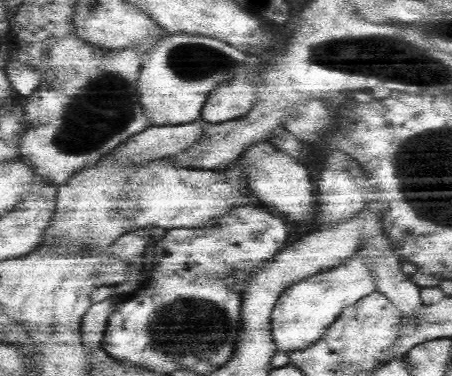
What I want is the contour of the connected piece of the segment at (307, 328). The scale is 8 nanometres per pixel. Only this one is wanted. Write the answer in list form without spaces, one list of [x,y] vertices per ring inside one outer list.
[[[353,254],[345,264],[317,273],[286,288],[279,296],[271,315],[272,341],[276,350],[288,354],[305,350],[323,338],[327,328],[339,318],[343,308],[375,291],[373,274],[365,264],[365,256]]]

